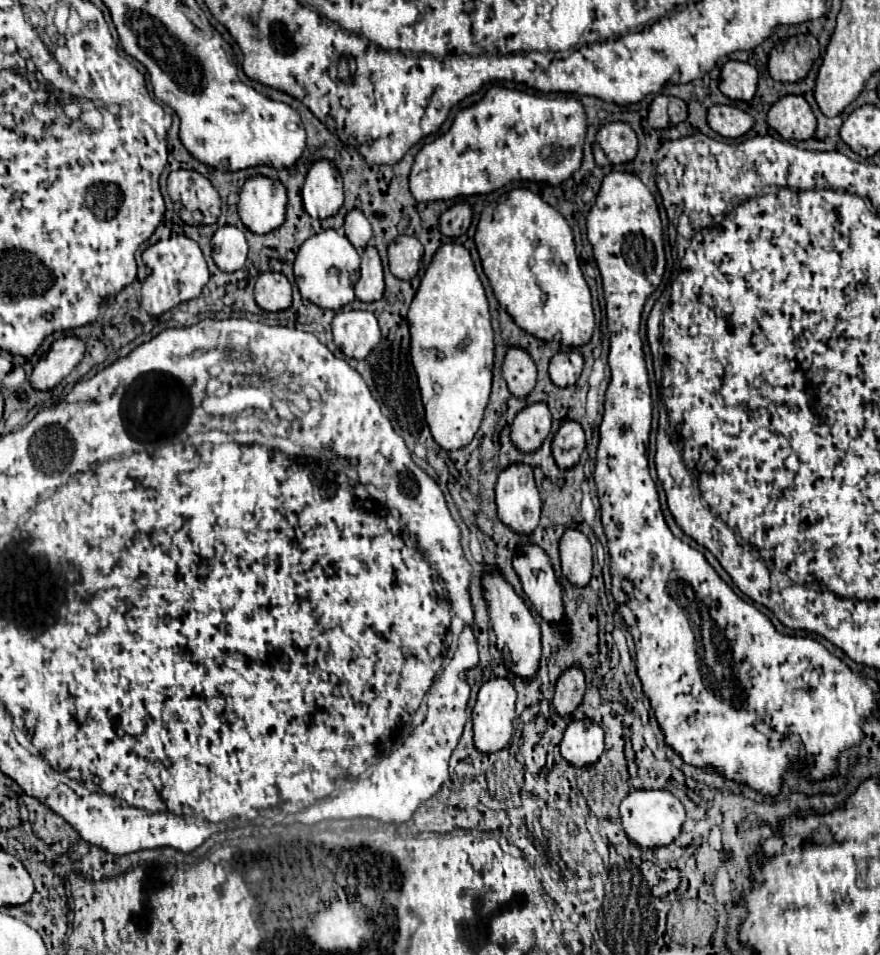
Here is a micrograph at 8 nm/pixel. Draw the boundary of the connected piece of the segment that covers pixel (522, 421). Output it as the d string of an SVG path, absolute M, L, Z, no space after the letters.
M545 401L523 407L511 425L511 441L525 453L539 449L549 433L551 433L551 411Z

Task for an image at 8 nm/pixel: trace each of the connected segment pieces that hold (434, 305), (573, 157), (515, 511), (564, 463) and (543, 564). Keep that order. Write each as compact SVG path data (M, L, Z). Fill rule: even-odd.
M445 243L433 255L425 277L409 307L411 329L411 361L415 367L421 399L425 405L425 419L433 439L447 451L471 443L481 425L485 405L491 393L491 367L493 367L493 328L485 289L475 271L469 251L459 243Z
M491 87L481 101L461 109L455 115L451 129L439 139L427 143L415 157L409 187L419 201L455 199L459 195L481 195L501 189L511 181L537 181L547 185L563 183L573 171L581 167L583 143L587 131L587 115L583 105L571 97L539 97L519 89Z
M517 463L507 465L495 485L499 519L515 533L531 533L539 523L541 497L535 485L533 469Z
M565 421L553 437L551 451L559 469L571 469L585 449L585 433L577 421Z
M533 543L519 545L519 555L513 559L513 569L517 571L523 591L549 623L559 623L563 619L561 587L555 579L549 555Z

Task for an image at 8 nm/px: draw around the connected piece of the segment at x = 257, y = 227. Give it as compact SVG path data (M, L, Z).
M253 175L241 187L237 209L247 229L265 235L285 223L287 201L287 187L281 181Z

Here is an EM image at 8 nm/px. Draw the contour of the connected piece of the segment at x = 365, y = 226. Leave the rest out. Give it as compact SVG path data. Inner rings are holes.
M351 209L347 215L345 215L345 235L349 237L349 241L361 251L363 247L369 245L371 237L373 237L373 231L371 231L371 223L369 219L363 215L363 211L359 209Z

